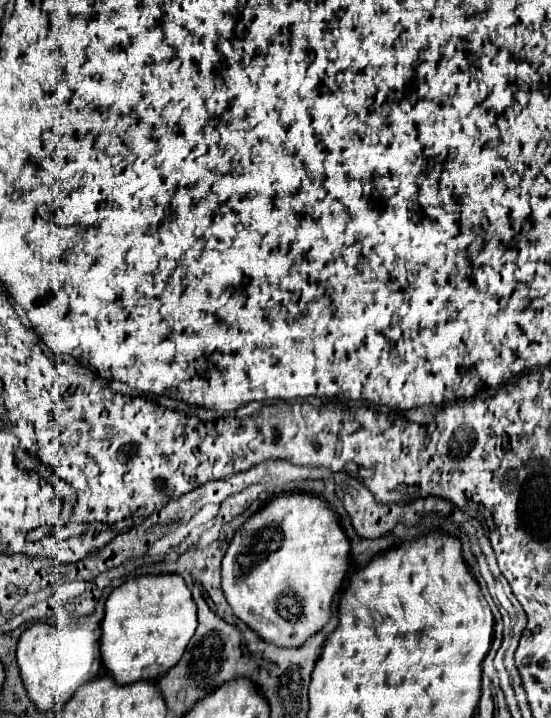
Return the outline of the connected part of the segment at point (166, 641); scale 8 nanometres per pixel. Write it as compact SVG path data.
M138 575L128 579L106 599L100 639L104 667L122 685L140 679L156 681L182 659L196 627L196 603L180 575Z

